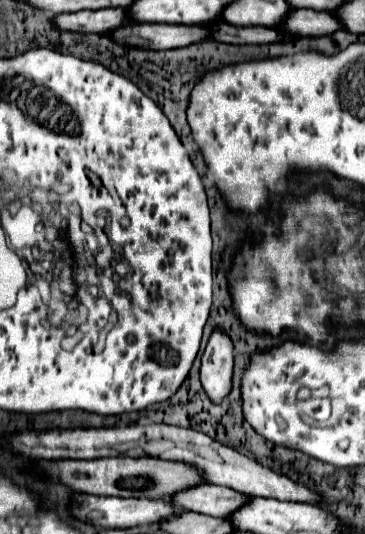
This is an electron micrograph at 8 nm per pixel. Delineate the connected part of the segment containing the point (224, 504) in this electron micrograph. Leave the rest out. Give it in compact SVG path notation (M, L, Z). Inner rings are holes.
M204 484L204 488L192 488L192 492L184 492L184 496L176 496L176 500L172 502L180 504L184 510L190 512L226 518L232 516L244 504L248 504L250 496L226 486Z

